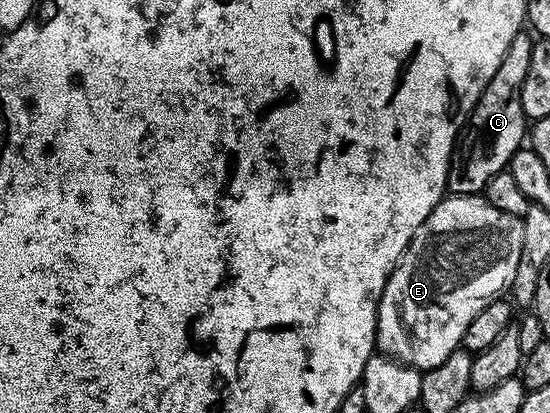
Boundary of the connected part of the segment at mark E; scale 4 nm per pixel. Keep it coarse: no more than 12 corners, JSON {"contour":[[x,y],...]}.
{"contour":[[441,199],[386,281],[376,347],[426,372],[511,288],[521,216]]}

